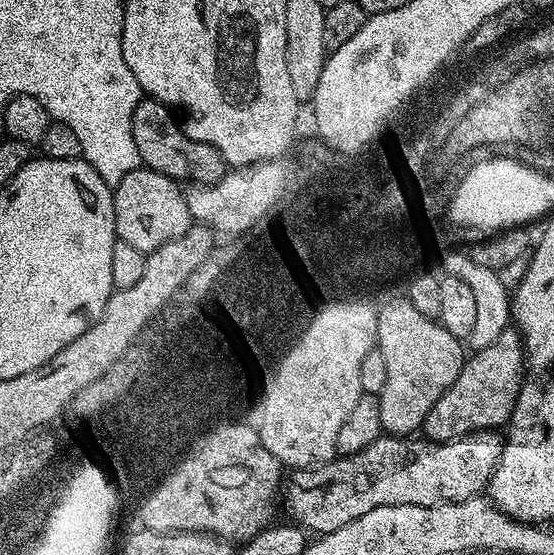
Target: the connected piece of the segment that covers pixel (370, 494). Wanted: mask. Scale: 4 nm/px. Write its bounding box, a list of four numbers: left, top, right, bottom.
[281,430,504,536]

